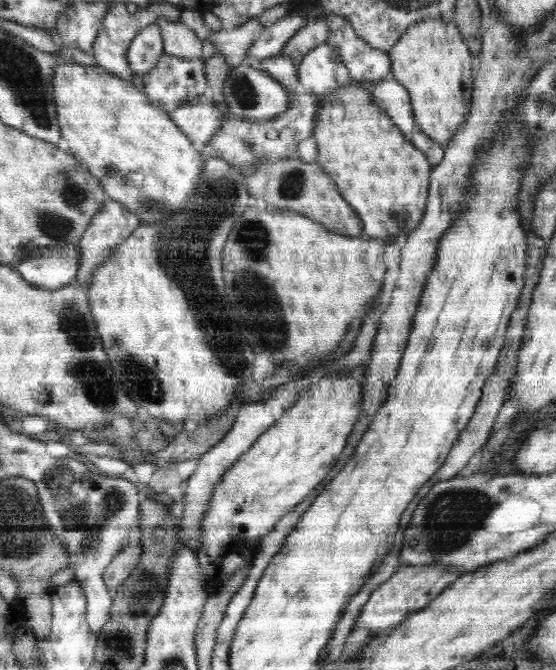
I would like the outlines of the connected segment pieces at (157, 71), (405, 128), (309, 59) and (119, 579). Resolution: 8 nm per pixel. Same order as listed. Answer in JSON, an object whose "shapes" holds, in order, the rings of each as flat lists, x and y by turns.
{"shapes":[[[163,53,158,64,148,74,133,75,130,81,148,97,156,108,168,114,174,108,182,106,186,98,196,98,196,96,209,93,209,82,204,72,204,59,202,58,176,58,176,56]],[[384,78,379,80,371,93,373,102,376,102,390,117,392,125,400,129,408,141,412,134,416,134,418,127,413,114,409,92,397,80]],[[325,42,312,48,302,58,297,77,303,92,319,96,348,86,352,81,347,66,344,66,341,58]],[[141,541,137,545,126,544,125,548,114,556,104,570,103,579,111,594,117,594,118,587,130,576,138,564,141,555]]]}

